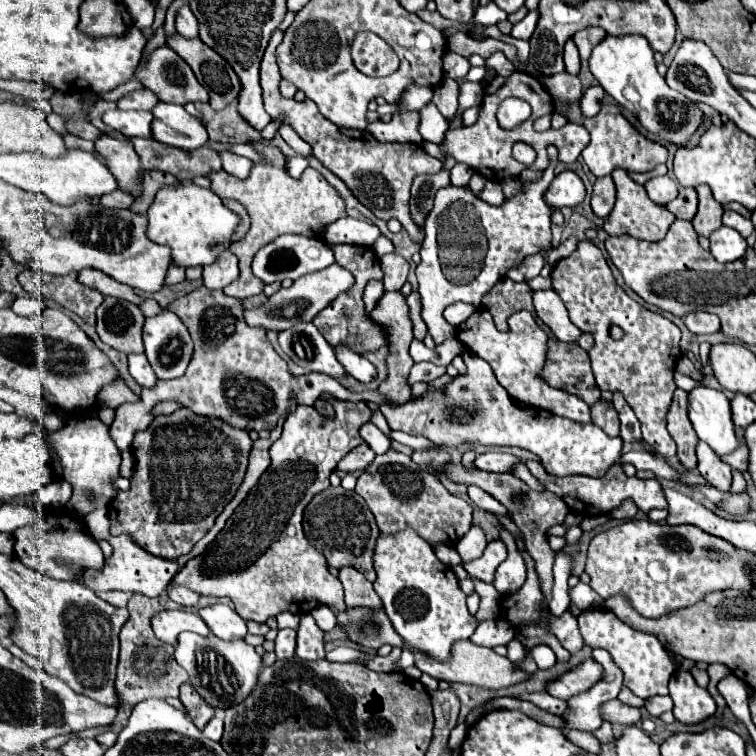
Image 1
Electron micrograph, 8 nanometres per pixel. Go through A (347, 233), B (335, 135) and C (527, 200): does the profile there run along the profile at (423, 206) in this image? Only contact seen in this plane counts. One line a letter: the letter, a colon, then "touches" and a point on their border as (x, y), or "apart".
A: apart
B: touches (410, 195)
C: touches (432, 203)

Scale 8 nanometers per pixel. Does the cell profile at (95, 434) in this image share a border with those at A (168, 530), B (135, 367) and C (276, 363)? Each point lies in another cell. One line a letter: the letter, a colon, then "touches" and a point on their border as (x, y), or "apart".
A: touches (113, 498)
B: apart
C: touches (113, 440)

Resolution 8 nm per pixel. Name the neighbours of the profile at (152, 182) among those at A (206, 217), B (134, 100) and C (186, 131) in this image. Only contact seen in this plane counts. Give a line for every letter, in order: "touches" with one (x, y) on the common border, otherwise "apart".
A: touches (157, 192)
B: apart
C: apart

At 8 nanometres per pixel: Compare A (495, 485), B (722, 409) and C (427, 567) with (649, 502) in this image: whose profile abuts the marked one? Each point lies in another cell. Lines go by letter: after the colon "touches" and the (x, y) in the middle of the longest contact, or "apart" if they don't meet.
A: touches (560, 498)
B: apart
C: apart

